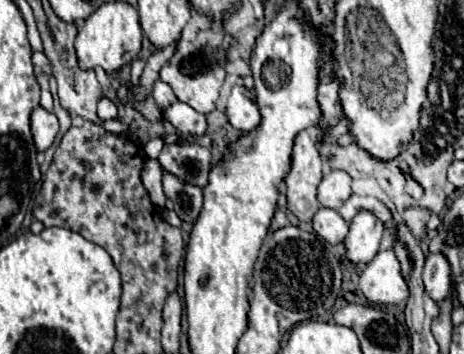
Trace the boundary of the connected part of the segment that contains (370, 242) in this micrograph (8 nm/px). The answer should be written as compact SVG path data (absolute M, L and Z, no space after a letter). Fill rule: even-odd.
M360 212L350 224L350 234L344 240L346 258L356 266L366 266L380 250L384 224L372 212Z

